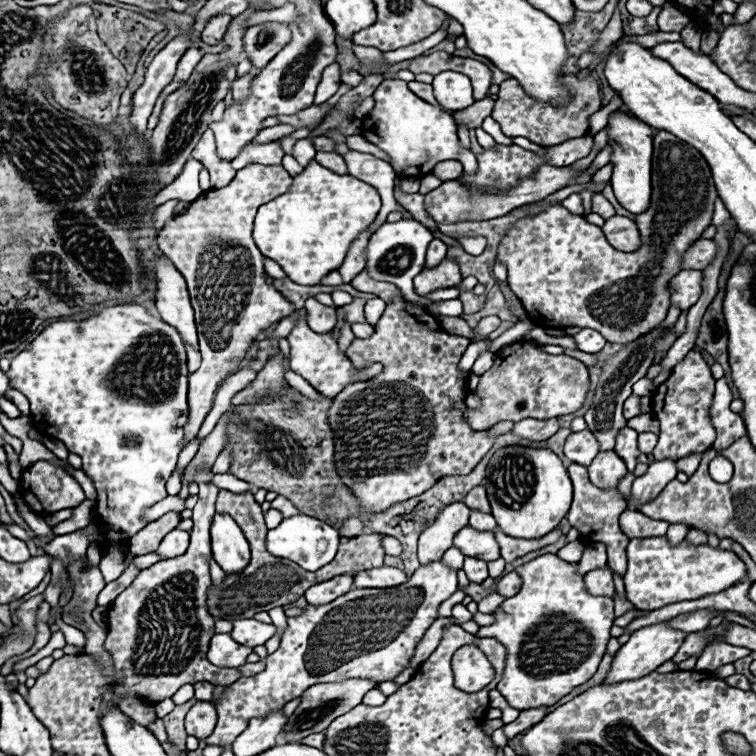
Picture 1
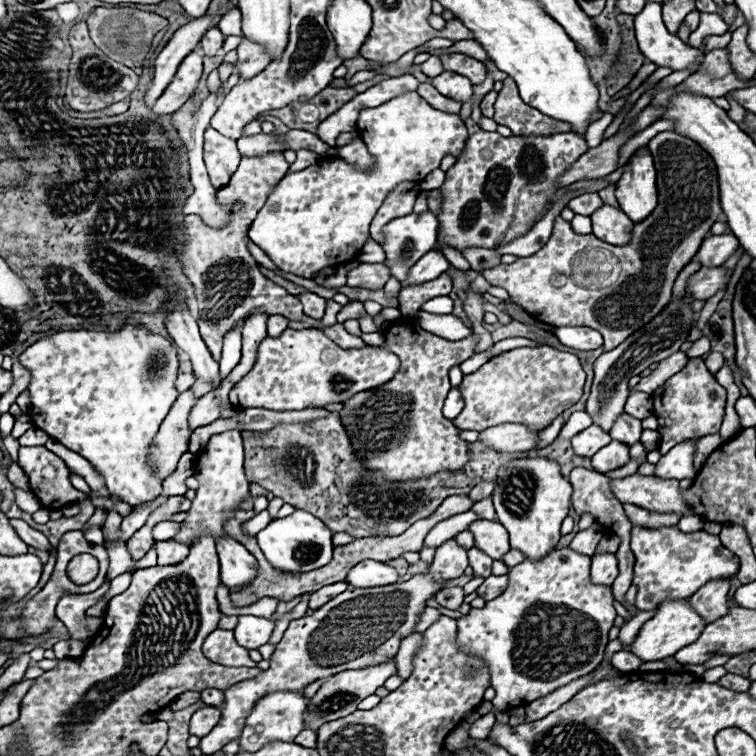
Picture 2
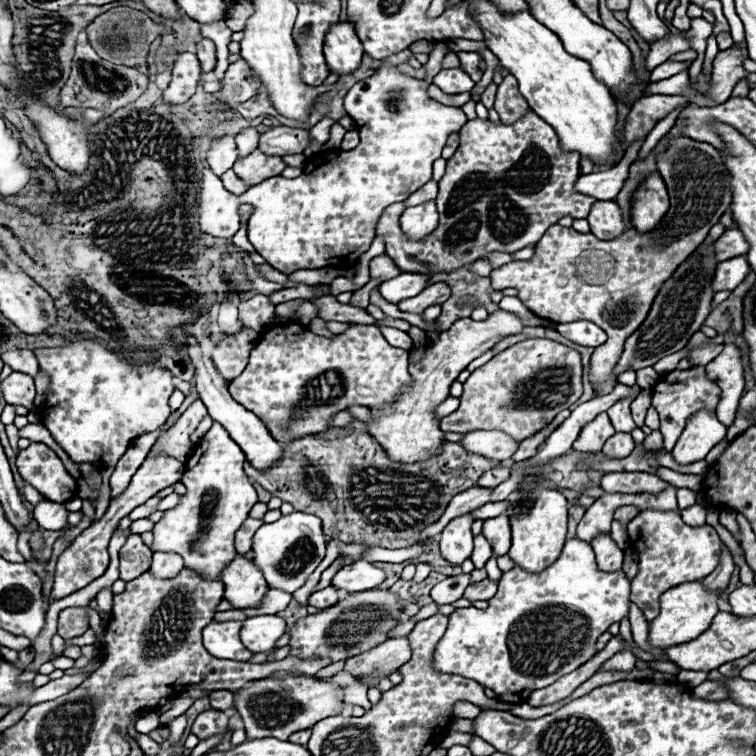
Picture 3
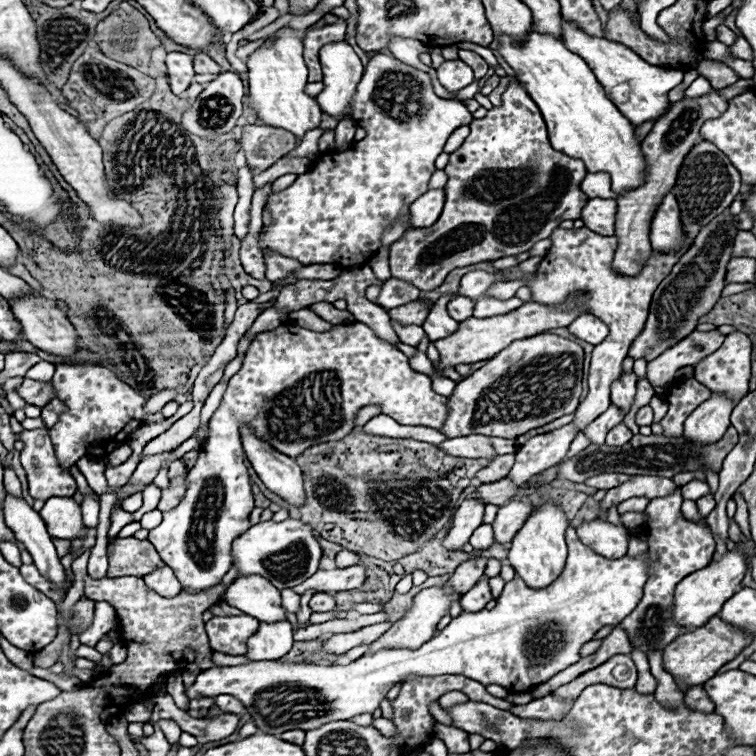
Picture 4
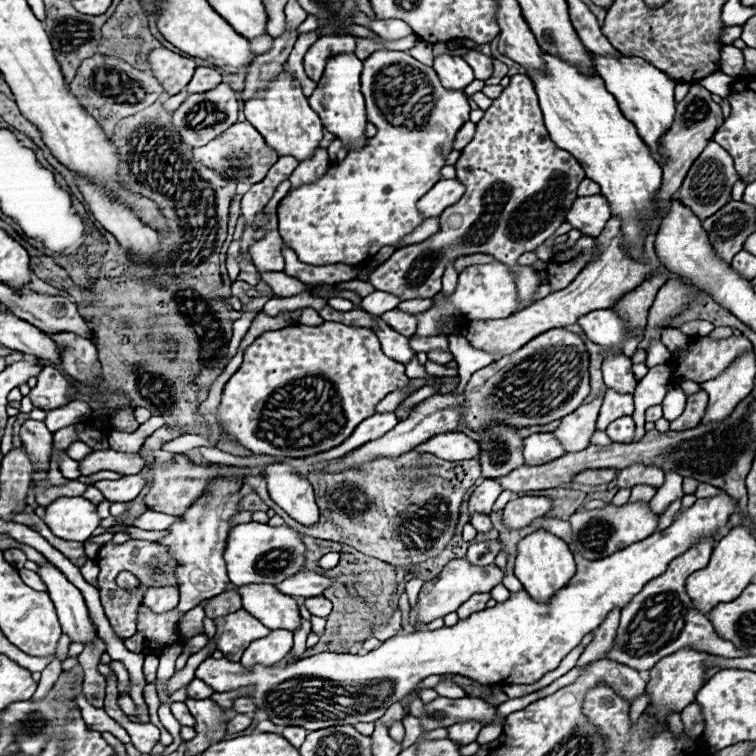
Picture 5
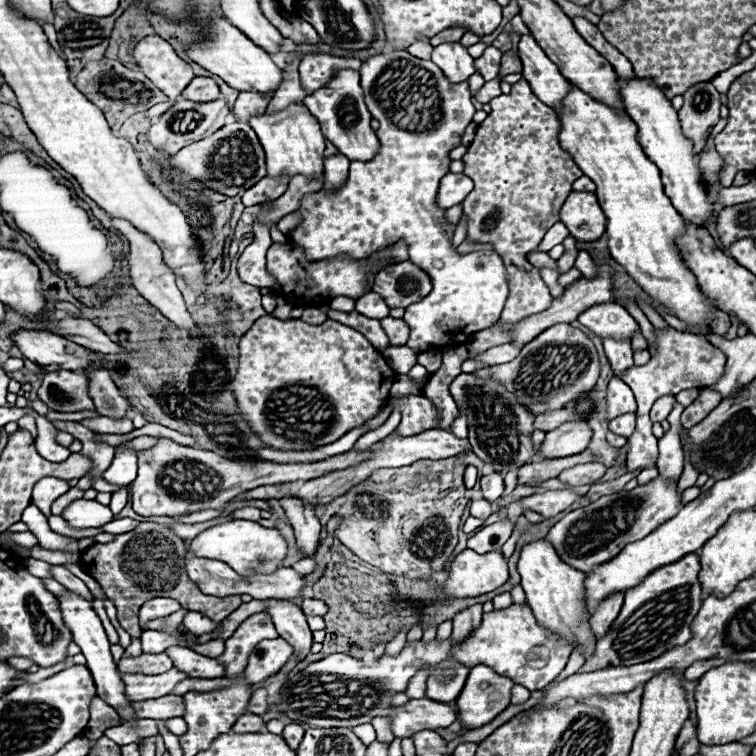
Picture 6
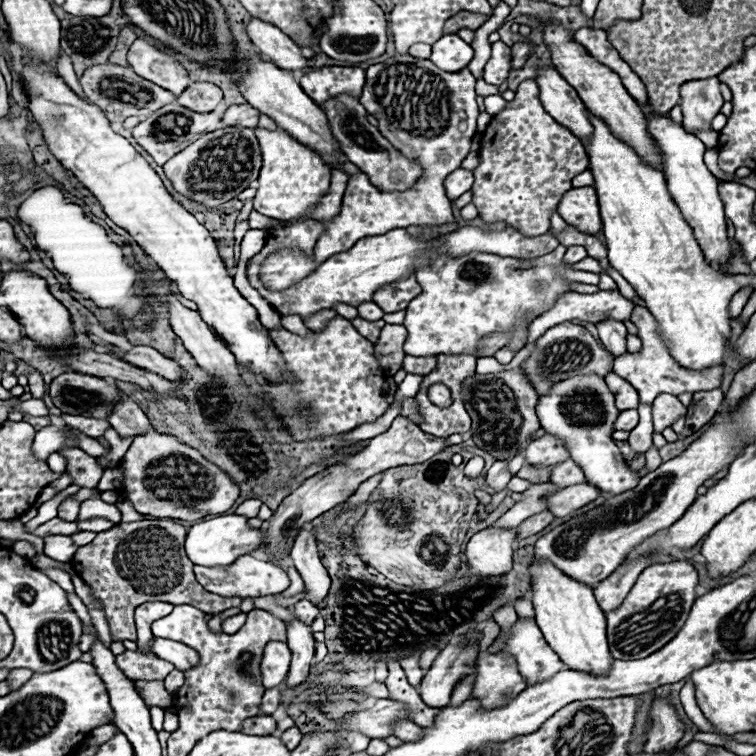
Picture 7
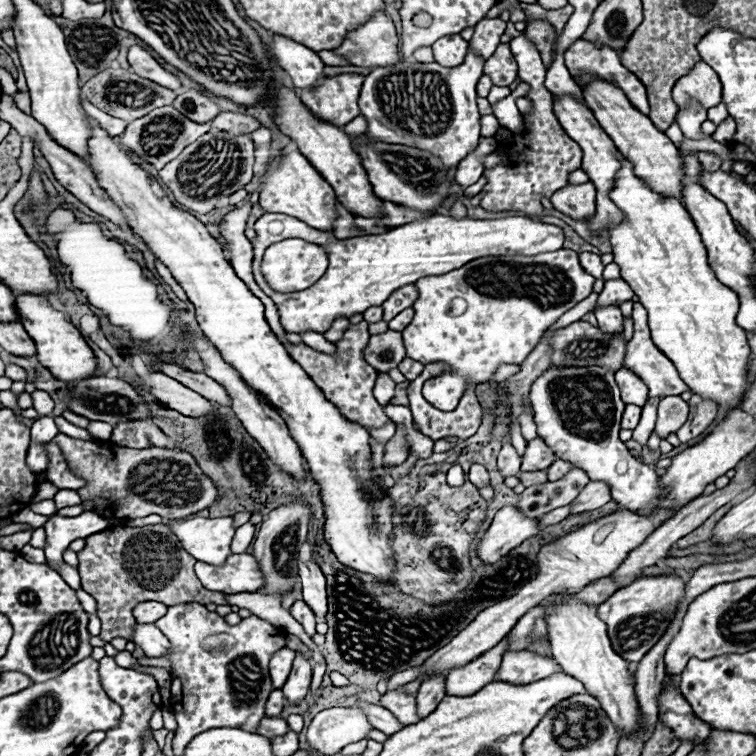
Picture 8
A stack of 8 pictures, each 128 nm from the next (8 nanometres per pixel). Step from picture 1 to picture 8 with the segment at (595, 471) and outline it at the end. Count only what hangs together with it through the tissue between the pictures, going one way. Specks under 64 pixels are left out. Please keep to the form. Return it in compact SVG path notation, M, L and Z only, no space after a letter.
M626 404L626 410L624 410L624 416L622 416L622 428L636 428L636 424L640 422L640 414L642 414L642 408L636 406L636 404Z

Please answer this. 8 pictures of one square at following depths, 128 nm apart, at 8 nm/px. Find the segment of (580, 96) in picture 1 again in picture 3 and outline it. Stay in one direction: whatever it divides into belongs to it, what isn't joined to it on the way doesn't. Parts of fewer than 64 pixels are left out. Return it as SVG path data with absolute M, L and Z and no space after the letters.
M508 74L500 84L498 84L498 92L496 92L496 100L494 100L494 108L500 114L500 120L504 122L512 122L518 120L522 116L522 112L528 112L530 106L524 100L524 96L520 96L518 92L518 84L516 78L512 74Z

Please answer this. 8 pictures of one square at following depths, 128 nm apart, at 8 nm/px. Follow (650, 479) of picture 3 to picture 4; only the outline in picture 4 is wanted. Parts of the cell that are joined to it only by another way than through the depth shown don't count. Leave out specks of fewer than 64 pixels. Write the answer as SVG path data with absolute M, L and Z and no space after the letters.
M604 472L604 474L596 474L590 476L584 484L598 488L598 490L608 490L608 488L616 488L616 484L622 484L622 480L630 480L632 476L628 474L614 474L614 472Z

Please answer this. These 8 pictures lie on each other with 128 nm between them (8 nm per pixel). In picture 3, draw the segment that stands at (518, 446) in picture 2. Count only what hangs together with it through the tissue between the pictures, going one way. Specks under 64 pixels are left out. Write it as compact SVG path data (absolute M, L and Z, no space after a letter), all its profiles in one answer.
M474 430L474 432L466 432L460 444L470 454L480 454L498 464L512 458L520 442L512 440L510 436L504 436L504 432L500 430Z

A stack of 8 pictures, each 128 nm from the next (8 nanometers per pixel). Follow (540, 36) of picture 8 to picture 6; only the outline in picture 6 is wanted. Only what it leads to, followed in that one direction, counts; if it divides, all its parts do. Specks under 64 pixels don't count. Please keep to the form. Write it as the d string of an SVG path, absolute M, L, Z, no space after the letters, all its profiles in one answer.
M510 50L504 54L502 66L500 66L500 78L506 74L514 74L514 72L522 72L522 62L520 62L518 54L514 50Z

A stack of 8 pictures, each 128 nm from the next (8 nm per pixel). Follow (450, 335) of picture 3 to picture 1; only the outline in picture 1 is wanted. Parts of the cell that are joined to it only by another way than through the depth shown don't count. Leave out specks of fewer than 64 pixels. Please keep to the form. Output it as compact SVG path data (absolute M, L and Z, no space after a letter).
M362 270L350 284L360 292L378 294L388 302L388 308L374 326L374 334L366 340L354 338L346 350L346 356L356 364L356 368L362 368L364 360L382 362L384 372L372 380L352 384L344 388L340 396L334 396L328 418L334 430L340 478L344 478L344 484L350 484L362 508L380 512L396 502L404 502L420 492L426 492L444 476L468 474L492 448L496 436L486 436L486 432L468 428L468 422L464 420L466 406L462 404L462 396L456 396L462 394L460 390L466 382L465 378L458 379L458 362L466 352L468 342L462 342L460 336L446 334L434 316L430 316L418 304L404 300L394 284L374 280L368 270Z

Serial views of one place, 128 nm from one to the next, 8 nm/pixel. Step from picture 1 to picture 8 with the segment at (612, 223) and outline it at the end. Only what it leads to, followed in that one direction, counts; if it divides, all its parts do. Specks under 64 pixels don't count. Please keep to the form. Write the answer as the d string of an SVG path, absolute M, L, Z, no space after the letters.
M592 182L586 184L568 184L552 194L552 204L562 214L584 220L584 216L592 216L596 210L596 188Z

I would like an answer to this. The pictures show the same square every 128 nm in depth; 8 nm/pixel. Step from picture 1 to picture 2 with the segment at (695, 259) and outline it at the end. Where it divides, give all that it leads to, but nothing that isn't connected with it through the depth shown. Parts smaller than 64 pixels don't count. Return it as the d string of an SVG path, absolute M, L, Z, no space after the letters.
M720 234L720 236L710 236L702 242L696 260L702 266L722 266L736 250L738 250L738 240L734 234Z

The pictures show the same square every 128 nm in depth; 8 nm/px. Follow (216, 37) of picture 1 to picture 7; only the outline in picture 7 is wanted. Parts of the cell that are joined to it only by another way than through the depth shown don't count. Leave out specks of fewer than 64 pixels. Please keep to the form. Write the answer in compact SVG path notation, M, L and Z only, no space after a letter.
M194 82L178 96L178 104L200 114L214 112L220 102L222 102L222 90L210 82Z

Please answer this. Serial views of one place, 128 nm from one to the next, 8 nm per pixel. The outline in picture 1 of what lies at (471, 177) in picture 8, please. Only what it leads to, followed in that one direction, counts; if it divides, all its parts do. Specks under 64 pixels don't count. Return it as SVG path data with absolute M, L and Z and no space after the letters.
M398 220L398 222L386 222L382 224L372 236L370 236L370 242L368 242L368 248L366 248L366 268L370 272L372 278L376 280L384 280L384 282L392 282L400 288L400 292L410 300L410 302L416 302L420 304L424 310L428 310L432 316L462 316L462 302L460 300L444 300L444 302L432 302L422 296L416 296L414 288L412 288L412 280L416 274L420 274L424 270L424 254L426 254L426 248L428 244L434 240L432 232L422 226L420 222L416 220Z

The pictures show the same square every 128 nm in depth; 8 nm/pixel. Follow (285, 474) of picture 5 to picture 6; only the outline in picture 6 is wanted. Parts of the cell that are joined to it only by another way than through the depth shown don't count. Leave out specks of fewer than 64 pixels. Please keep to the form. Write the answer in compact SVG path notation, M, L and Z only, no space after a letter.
M292 494L282 498L282 508L286 510L286 516L294 528L296 548L304 554L304 558L312 558L320 542L320 522L314 516L314 508L294 500Z

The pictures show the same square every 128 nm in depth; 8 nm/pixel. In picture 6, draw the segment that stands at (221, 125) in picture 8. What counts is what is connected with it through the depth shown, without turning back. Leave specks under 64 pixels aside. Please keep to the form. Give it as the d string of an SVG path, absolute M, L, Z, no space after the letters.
M242 92L238 96L238 100L234 102L234 108L232 108L234 120L248 122L252 116L264 114L270 98L272 98L270 94L248 94L248 92Z

